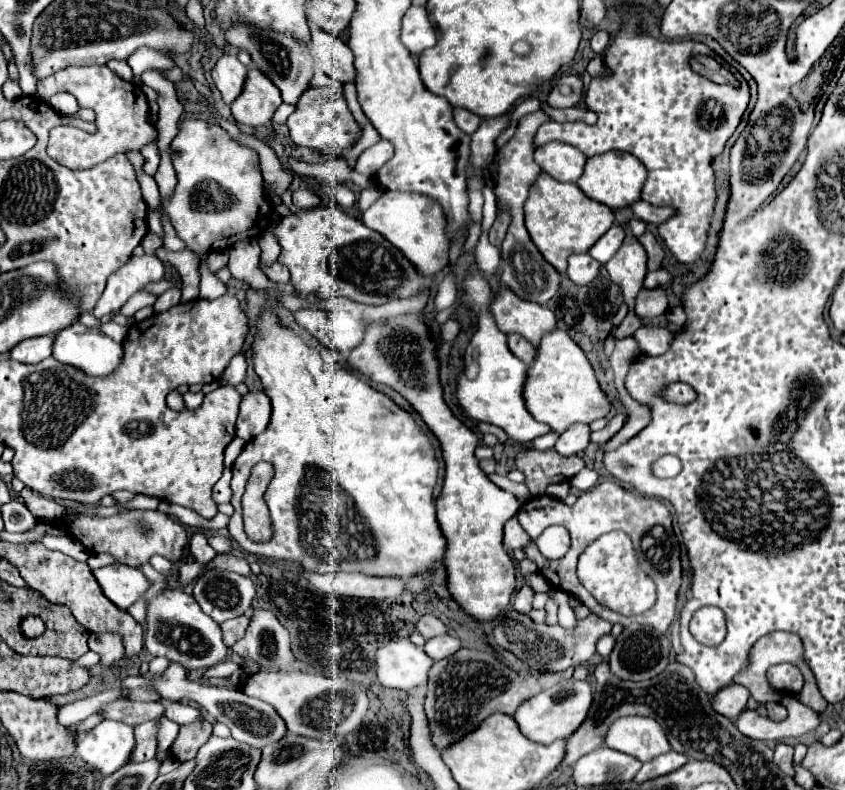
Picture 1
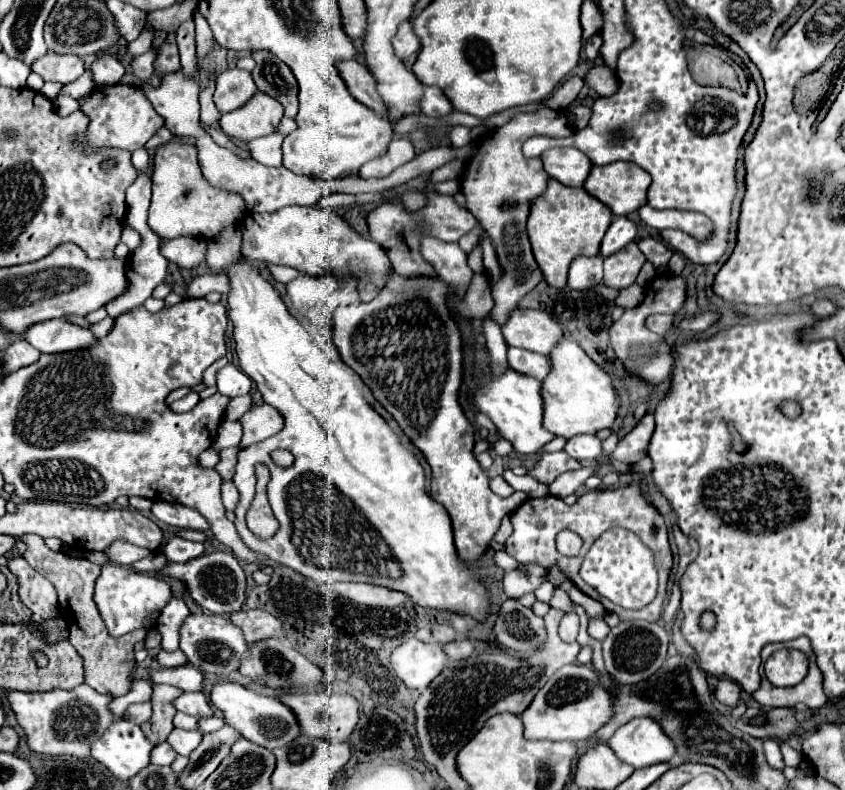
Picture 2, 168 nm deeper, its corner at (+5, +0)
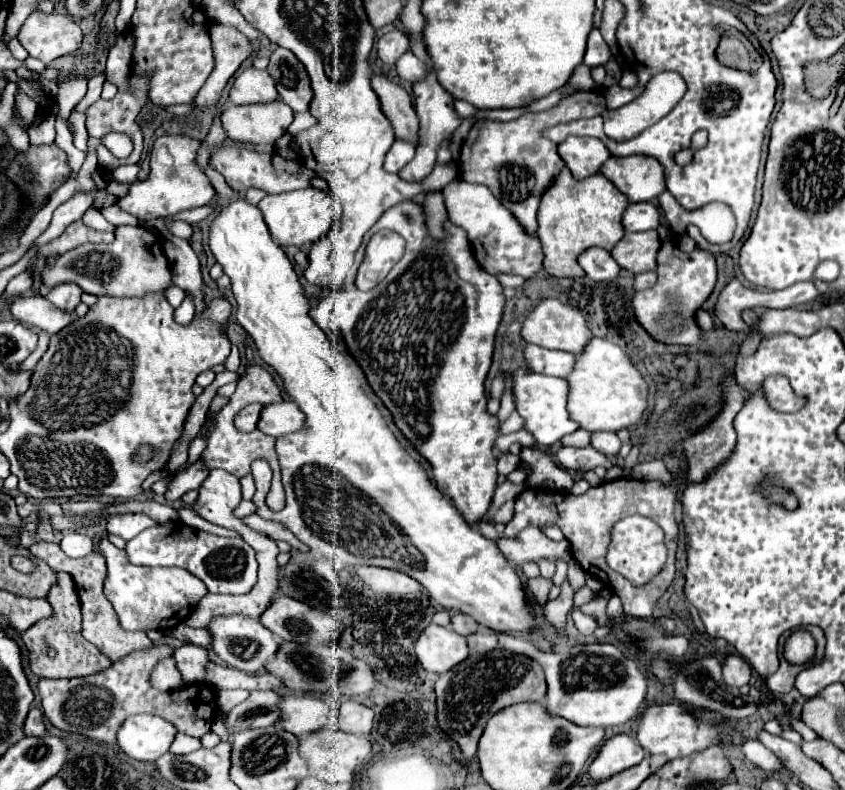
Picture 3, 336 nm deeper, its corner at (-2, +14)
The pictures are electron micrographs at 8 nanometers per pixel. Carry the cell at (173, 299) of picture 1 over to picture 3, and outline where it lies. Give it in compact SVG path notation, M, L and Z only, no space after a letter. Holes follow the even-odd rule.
M188 295L188 297L184 299L184 303L176 309L176 321L178 321L180 325L184 325L184 323L190 323L192 317L194 317L194 305L192 305L192 299L190 299L190 295Z

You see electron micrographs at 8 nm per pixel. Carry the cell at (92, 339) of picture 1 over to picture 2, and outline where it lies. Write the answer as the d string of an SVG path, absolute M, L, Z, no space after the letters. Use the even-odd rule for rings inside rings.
M49 319L35 323L35 327L27 329L25 337L41 353L81 351L91 349L99 343L99 339L89 329L73 325L67 319Z

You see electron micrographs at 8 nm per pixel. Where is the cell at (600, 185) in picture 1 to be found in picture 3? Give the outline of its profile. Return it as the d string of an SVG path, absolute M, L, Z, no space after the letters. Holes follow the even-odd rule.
M650 155L610 157L600 173L622 189L630 203L656 201L658 195L666 191L664 169L660 161Z

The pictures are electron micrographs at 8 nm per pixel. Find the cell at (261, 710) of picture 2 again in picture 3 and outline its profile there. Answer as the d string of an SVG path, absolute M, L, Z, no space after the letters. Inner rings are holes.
M284 695L280 709L282 729L302 737L322 729L328 723L330 705L316 695Z

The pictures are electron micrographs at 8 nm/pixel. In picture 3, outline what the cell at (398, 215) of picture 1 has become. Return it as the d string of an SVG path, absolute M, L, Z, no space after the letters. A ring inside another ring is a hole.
M454 179L444 187L444 199L450 221L466 231L474 257L486 273L514 273L528 279L542 269L542 243L536 235L528 235L526 229L522 229L518 219L490 193L486 185L472 185L462 179Z

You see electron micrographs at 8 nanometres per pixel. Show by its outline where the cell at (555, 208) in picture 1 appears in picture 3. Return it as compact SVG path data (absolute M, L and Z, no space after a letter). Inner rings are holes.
M562 169L550 189L542 195L538 209L536 235L544 247L544 269L552 277L582 277L584 269L578 265L578 255L588 247L612 249L620 237L624 237L622 213L628 207L628 199L620 193L604 175L596 173L584 181L576 181L570 169Z

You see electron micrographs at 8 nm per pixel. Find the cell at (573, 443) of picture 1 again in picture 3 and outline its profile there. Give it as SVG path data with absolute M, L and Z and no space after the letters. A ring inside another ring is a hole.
M606 431L592 433L592 447L598 449L600 453L604 453L604 455L616 457L618 451L620 451L620 445L622 445L622 441L618 439L616 433L606 433Z

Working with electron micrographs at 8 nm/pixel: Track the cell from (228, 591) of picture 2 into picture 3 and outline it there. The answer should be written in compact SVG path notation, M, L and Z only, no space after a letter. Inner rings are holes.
M180 519L166 521L142 531L140 535L136 535L126 543L126 553L132 565L182 567L192 575L202 577L210 593L230 593L230 595L248 593L254 587L256 573L258 573L256 553L242 537L236 537L236 539L218 537L218 535L188 527L180 523Z

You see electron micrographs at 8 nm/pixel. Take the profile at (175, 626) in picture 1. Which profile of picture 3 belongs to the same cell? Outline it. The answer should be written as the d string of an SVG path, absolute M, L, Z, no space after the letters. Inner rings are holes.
M232 615L232 617L218 617L210 623L208 631L212 633L212 653L218 657L218 661L240 669L242 673L256 675L258 671L264 669L266 661L274 659L274 653L278 653L278 643L274 633L266 629L260 621L242 617L242 615Z

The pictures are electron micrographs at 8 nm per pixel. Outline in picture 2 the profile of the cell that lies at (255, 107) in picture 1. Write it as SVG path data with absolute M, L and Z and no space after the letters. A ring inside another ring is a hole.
M257 91L243 107L239 107L239 111L223 113L219 123L229 137L251 141L255 137L273 133L281 117L283 107L277 103L277 99L271 99L269 95Z

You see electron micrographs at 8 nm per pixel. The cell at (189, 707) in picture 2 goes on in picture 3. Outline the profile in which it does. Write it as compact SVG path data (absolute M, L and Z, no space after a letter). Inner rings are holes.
M234 689L234 691L218 691L216 693L216 703L218 707L228 713L232 707L240 705L242 701L246 701L246 697L250 695L250 691L244 691L244 689Z

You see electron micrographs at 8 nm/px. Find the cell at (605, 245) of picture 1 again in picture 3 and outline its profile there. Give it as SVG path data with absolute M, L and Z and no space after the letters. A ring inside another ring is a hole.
M632 203L624 211L626 231L650 231L660 225L660 209L654 203Z

